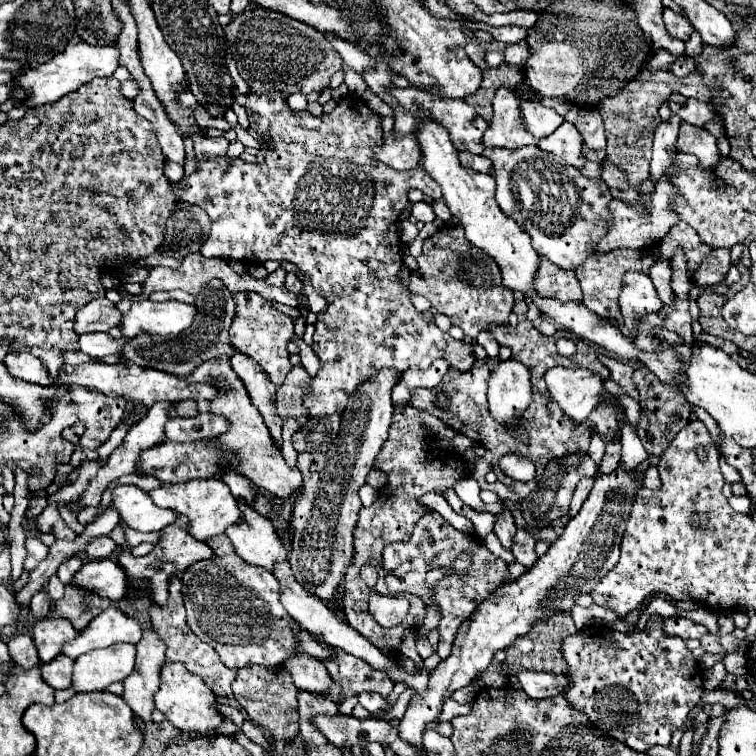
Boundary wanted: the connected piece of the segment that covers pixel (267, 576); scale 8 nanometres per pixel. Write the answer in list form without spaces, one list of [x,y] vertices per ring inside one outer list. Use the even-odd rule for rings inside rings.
[[[227,535],[211,537],[205,541],[213,549],[213,557],[197,561],[187,567],[183,583],[183,605],[187,609],[189,629],[207,645],[211,645],[223,663],[231,669],[247,665],[275,667],[281,665],[295,651],[303,651],[311,657],[331,657],[331,651],[319,645],[311,633],[301,629],[301,641],[293,641],[293,619],[279,601],[279,581],[267,569],[245,563],[233,549]]]

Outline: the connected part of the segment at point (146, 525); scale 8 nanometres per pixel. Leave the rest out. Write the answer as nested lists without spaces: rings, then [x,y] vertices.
[[[119,485],[111,491],[111,497],[111,507],[119,513],[121,521],[141,533],[161,531],[177,519],[175,511],[157,507],[151,497],[135,485]]]

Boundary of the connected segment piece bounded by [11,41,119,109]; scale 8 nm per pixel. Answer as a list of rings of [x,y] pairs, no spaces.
[[[83,41],[79,43],[69,43],[65,47],[63,53],[59,53],[57,57],[53,57],[51,61],[35,67],[35,69],[27,69],[25,73],[17,75],[17,79],[13,81],[13,87],[23,87],[25,93],[27,93],[27,107],[33,109],[33,107],[39,107],[39,105],[45,105],[45,103],[53,103],[53,101],[59,101],[61,97],[65,97],[67,93],[79,89],[81,85],[85,85],[87,81],[95,79],[95,77],[111,77],[113,71],[119,67],[117,63],[119,59],[119,51],[115,45],[105,45],[105,47],[93,47],[93,45],[87,45]]]

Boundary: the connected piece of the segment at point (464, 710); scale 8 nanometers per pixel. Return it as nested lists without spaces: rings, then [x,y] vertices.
[[[447,699],[445,705],[443,705],[443,711],[441,711],[441,715],[439,715],[437,721],[451,721],[451,719],[457,717],[457,715],[467,715],[469,709],[471,709],[471,703],[467,703],[467,705],[459,705],[457,701]]]

